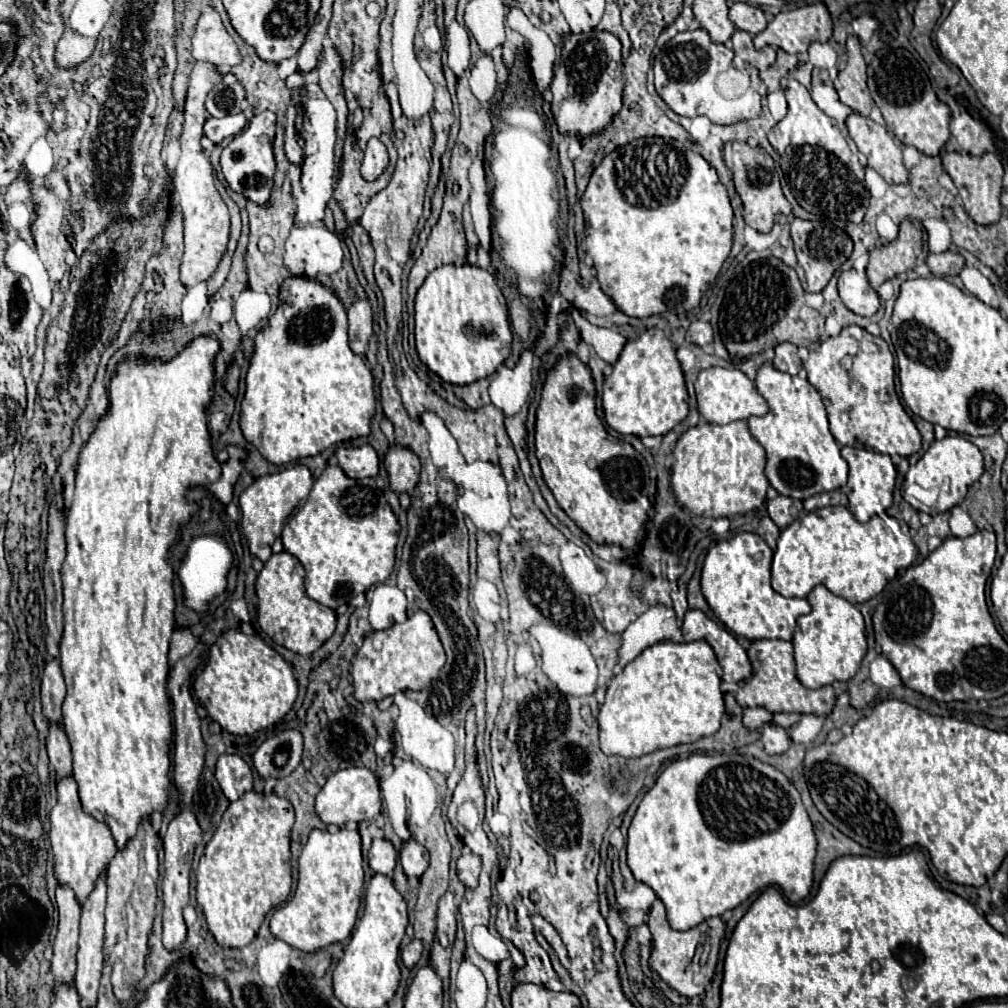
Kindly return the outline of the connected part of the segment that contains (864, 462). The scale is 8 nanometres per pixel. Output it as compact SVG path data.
M843 447L841 457L849 463L849 481L847 481L849 511L861 523L867 523L867 519L877 515L895 535L898 535L900 520L889 516L886 511L886 506L889 507L889 503L891 503L889 497L893 495L895 479L897 479L897 471L895 471L891 457L885 455L885 453L877 453L877 451L871 451L871 449L857 449L857 447Z

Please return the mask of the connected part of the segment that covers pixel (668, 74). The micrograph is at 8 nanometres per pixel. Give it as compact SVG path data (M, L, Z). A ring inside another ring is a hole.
M705 29L677 33L655 55L655 91L681 117L705 115L715 125L733 125L761 115L761 95L751 87L747 71L733 67L733 51L711 43Z

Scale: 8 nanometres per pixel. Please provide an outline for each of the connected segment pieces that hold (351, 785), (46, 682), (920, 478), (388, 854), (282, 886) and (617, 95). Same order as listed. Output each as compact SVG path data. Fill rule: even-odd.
M349 767L333 773L315 799L315 811L325 825L333 823L339 827L349 821L359 823L365 819L375 819L381 813L381 791L377 777L367 767Z
M51 657L45 663L45 671L41 679L41 703L47 721L61 719L63 699L65 699L65 683L61 673L61 663L57 657Z
M947 435L941 441L933 441L931 447L925 451L925 455L915 465L909 467L903 481L903 497L915 509L927 511L929 515L937 515L949 511L955 505L961 505L961 501L967 495L967 489L975 481L979 481L981 475L983 475L983 457L979 455L979 449L965 437Z
M375 837L373 845L369 849L369 865L373 871L383 873L383 875L393 875L393 867L397 861L397 851L393 843L385 837Z
M247 791L227 807L217 831L207 841L195 871L197 903L207 917L209 931L223 947L245 947L251 943L267 911L289 897L289 833L293 821L295 815L287 797Z
M591 29L587 33L569 33L561 45L561 63L551 81L551 113L561 133L593 135L611 123L611 115L621 107L623 95L621 43L607 31Z

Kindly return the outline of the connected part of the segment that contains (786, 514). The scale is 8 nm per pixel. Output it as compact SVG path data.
M775 497L773 501L767 501L767 511L769 511L769 517L773 519L773 523L779 527L779 529L785 529L791 521L793 521L793 515L791 515L791 505L793 505L793 499L789 497Z

